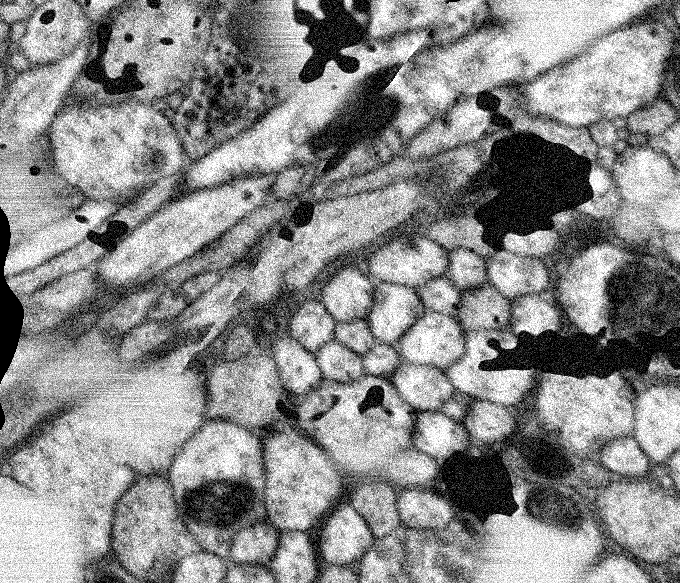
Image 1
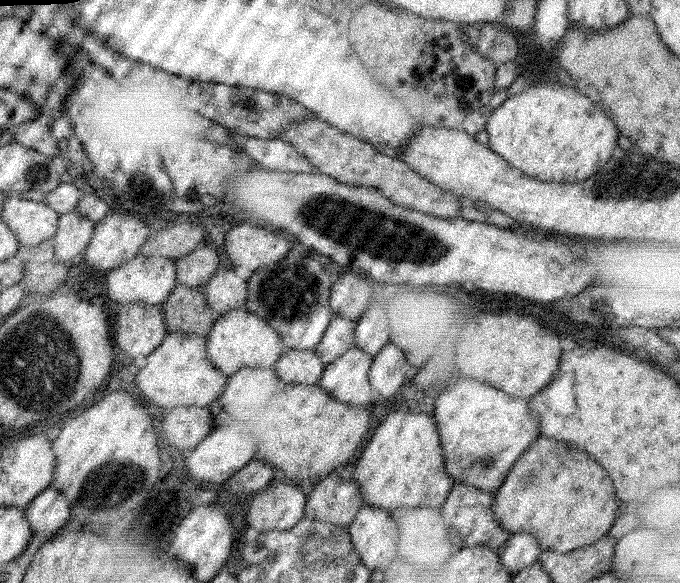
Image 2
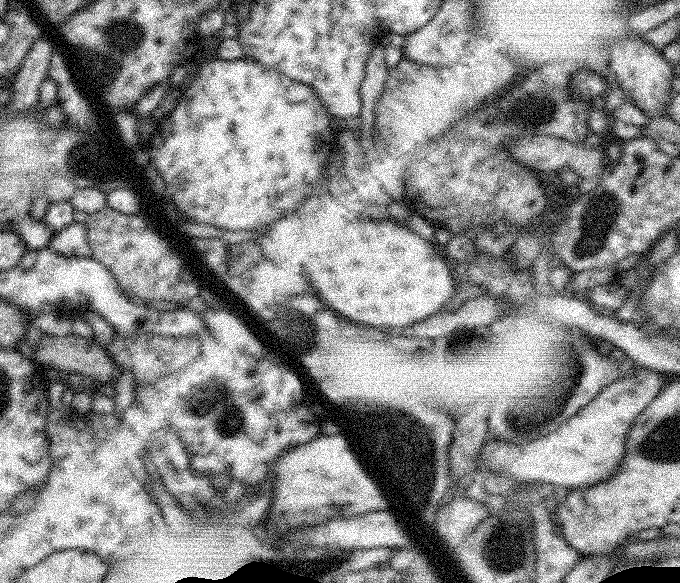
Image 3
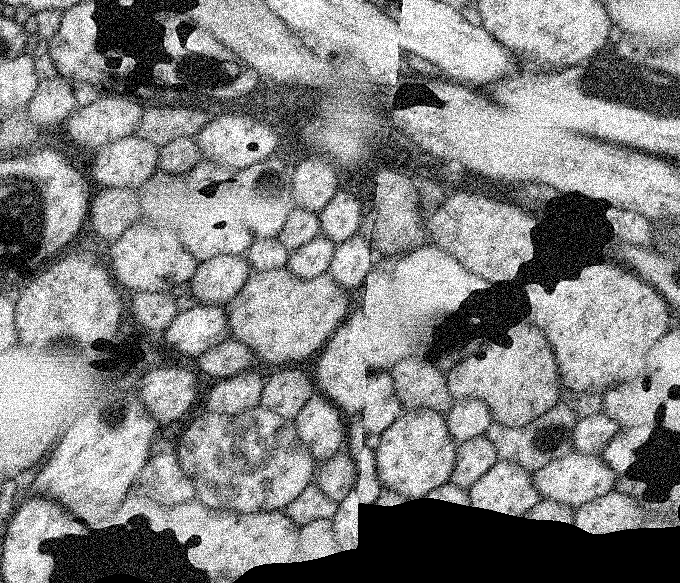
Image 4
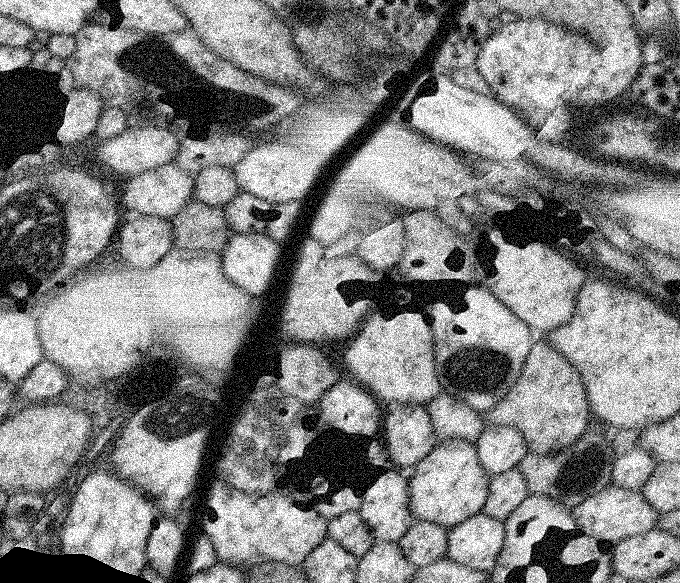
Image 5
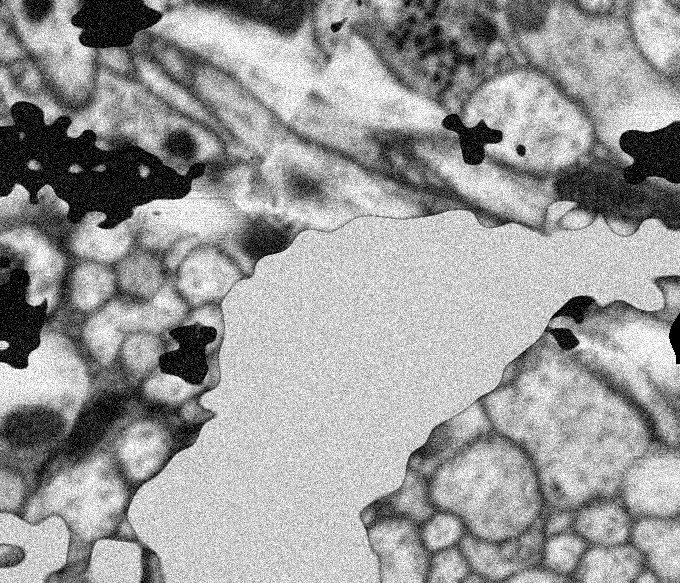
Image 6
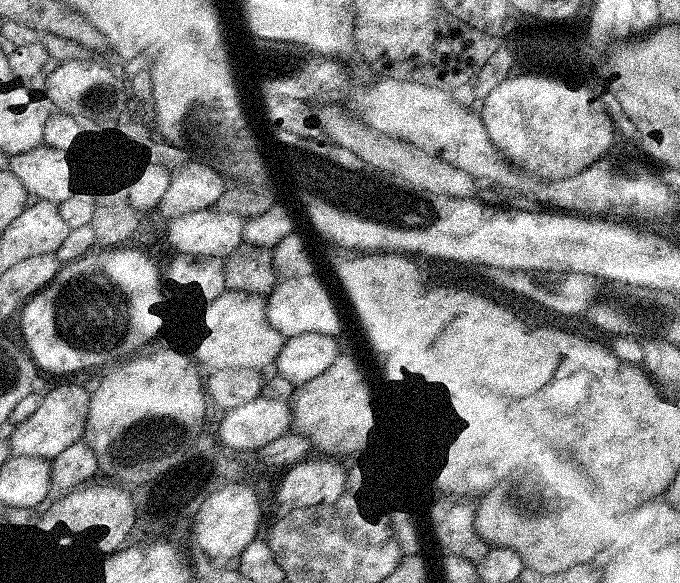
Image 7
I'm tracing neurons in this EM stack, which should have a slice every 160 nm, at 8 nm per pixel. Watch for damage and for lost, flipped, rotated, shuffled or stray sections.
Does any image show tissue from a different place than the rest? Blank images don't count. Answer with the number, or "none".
3

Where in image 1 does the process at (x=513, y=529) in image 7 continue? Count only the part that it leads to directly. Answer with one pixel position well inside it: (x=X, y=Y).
(x=148, y=539)

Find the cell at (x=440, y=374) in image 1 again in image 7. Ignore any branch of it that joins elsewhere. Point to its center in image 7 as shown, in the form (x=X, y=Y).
(x=305, y=356)

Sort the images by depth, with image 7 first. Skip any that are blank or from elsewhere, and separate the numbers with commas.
7, 2, 6, 4, 5, 1

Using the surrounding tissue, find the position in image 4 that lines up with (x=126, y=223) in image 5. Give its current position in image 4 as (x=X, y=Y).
(x=104, y=194)

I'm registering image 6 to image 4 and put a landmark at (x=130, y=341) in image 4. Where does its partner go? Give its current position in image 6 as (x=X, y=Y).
(x=126, y=378)

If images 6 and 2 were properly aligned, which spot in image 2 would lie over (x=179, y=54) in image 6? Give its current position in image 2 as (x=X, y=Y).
(x=214, y=87)

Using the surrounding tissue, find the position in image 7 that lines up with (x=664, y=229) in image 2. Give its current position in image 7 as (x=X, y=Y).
(x=654, y=219)

